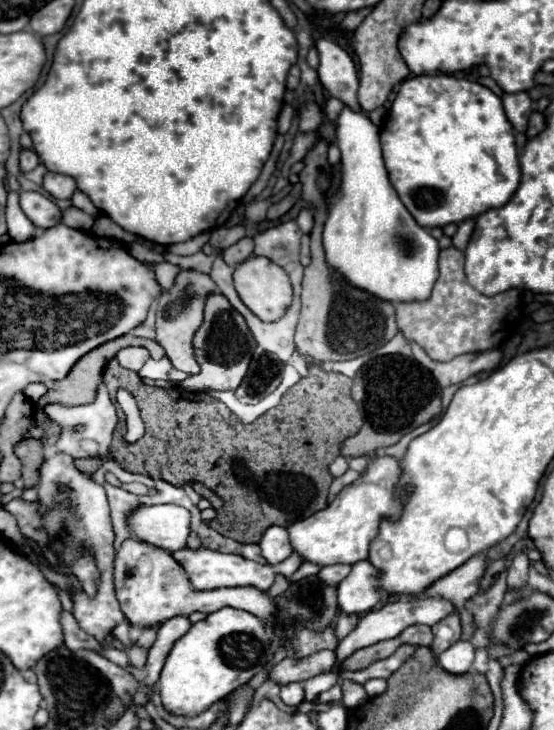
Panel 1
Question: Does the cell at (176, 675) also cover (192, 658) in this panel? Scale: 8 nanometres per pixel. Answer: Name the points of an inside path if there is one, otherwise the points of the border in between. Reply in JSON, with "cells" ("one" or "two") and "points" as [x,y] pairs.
{"cells":"one","points":[[177,673]]}

